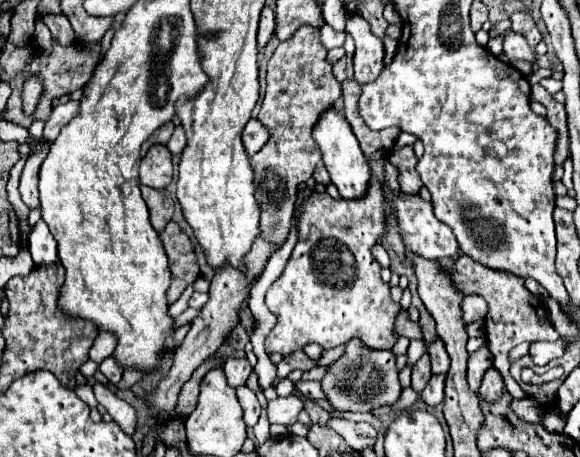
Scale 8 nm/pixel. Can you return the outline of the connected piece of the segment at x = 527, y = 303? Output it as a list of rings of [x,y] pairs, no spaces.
[[[459,256],[455,260],[455,266],[451,270],[451,278],[453,284],[463,292],[463,294],[481,294],[487,304],[489,304],[489,312],[485,318],[485,332],[487,332],[487,342],[489,342],[489,350],[493,354],[493,366],[501,372],[503,382],[505,382],[505,390],[521,400],[521,398],[531,398],[525,390],[521,390],[521,386],[511,378],[509,374],[509,352],[521,344],[521,342],[537,342],[537,341],[556,341],[560,338],[558,333],[553,330],[549,318],[547,318],[547,310],[543,300],[539,300],[537,296],[533,296],[525,284],[523,278],[517,278],[515,274],[509,272],[501,272],[501,270],[491,270],[475,260],[471,260],[469,256]]]

